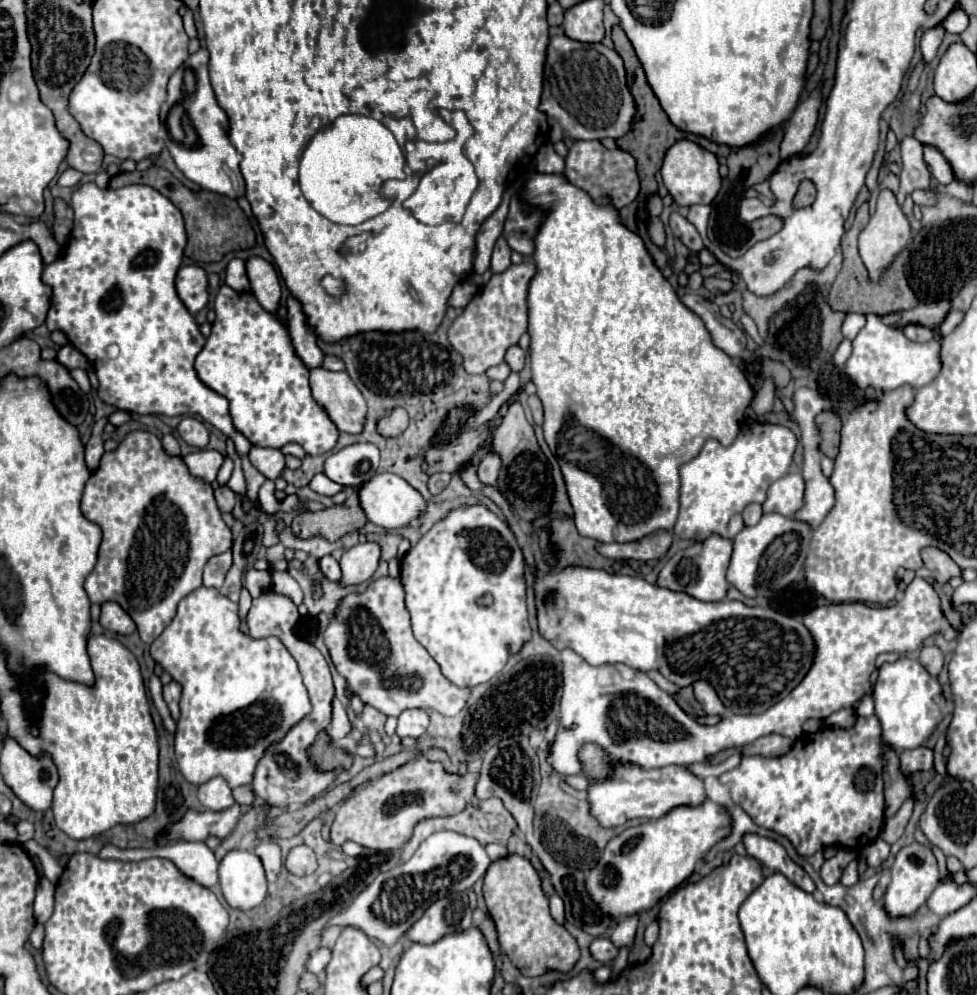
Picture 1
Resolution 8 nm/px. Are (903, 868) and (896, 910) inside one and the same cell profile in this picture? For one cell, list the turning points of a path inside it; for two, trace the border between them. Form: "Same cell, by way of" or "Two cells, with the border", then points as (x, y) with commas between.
Same cell, by way of (910, 888)

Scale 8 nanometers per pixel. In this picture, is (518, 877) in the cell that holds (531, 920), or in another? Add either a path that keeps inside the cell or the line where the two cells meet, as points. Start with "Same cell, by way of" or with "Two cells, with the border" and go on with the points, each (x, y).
Same cell, by way of (529, 908)

